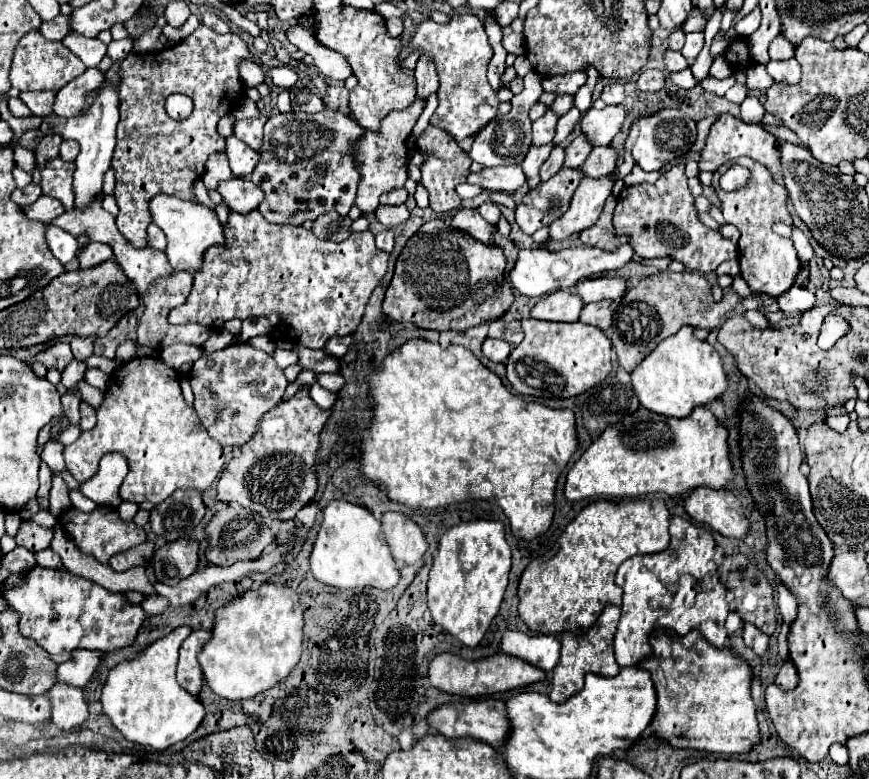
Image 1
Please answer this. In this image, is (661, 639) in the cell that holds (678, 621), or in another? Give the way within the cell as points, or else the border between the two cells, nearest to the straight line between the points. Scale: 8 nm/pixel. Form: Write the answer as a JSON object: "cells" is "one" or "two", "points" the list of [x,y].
{"cells":"two","points":[[638,666],[641,661],[652,655],[650,636],[658,628],[672,629],[680,636],[687,635],[689,631],[697,630],[711,644]]}

